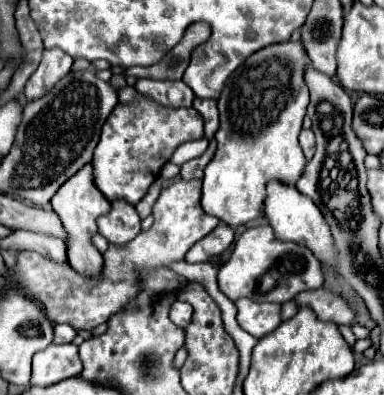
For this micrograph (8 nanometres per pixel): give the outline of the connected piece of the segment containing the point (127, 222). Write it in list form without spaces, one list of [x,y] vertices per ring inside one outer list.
[[[112,201],[108,213],[98,217],[98,231],[108,243],[126,245],[140,233],[140,217],[128,201]]]

